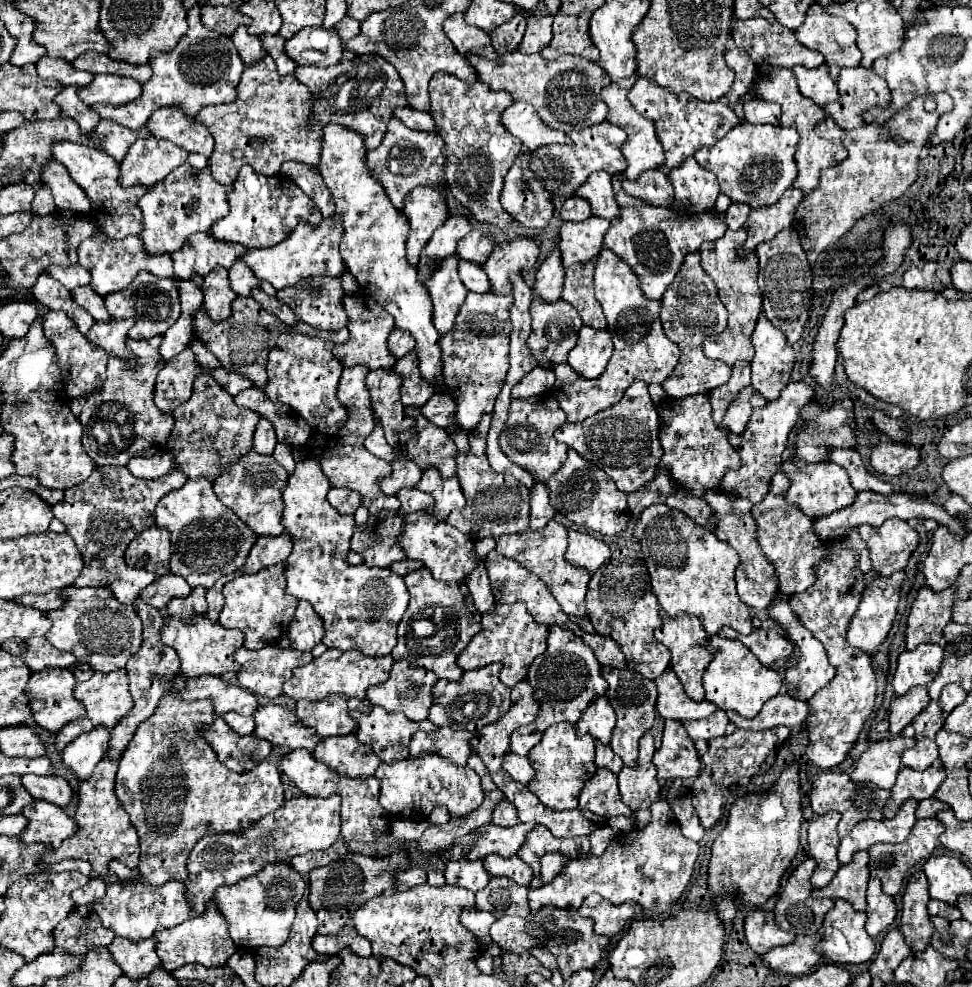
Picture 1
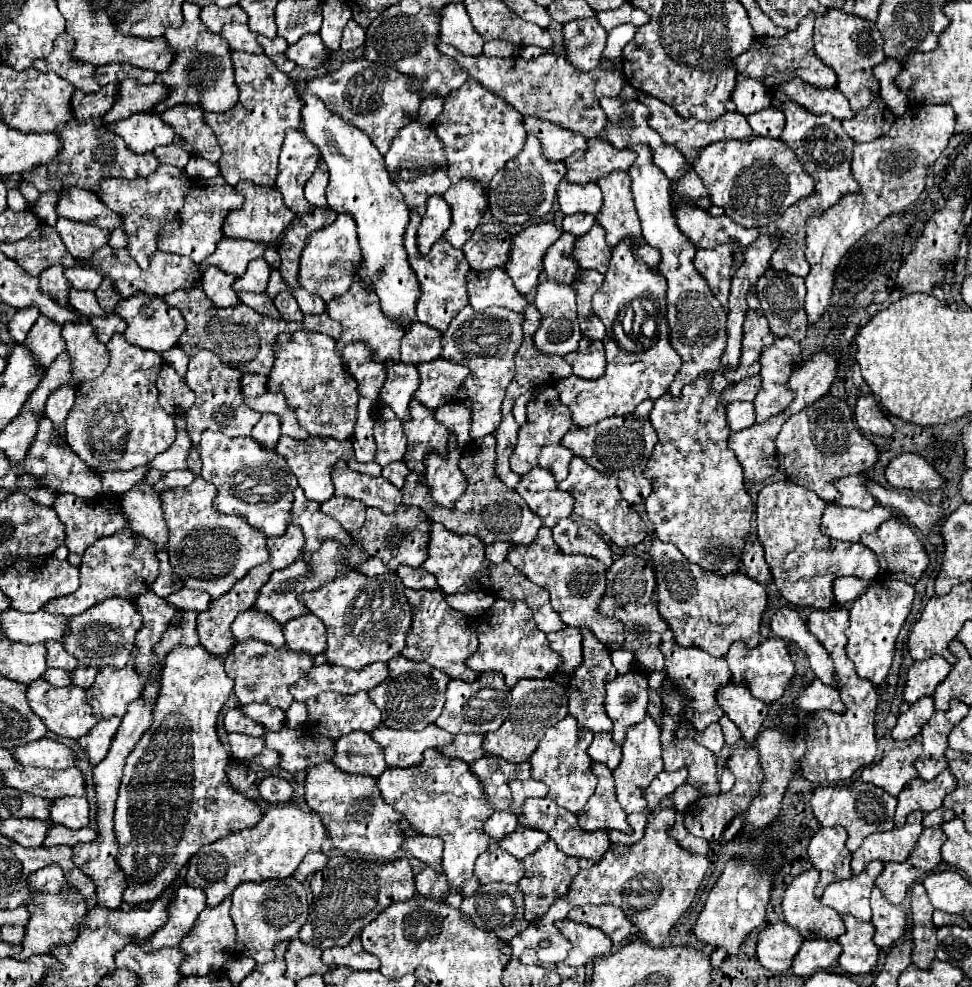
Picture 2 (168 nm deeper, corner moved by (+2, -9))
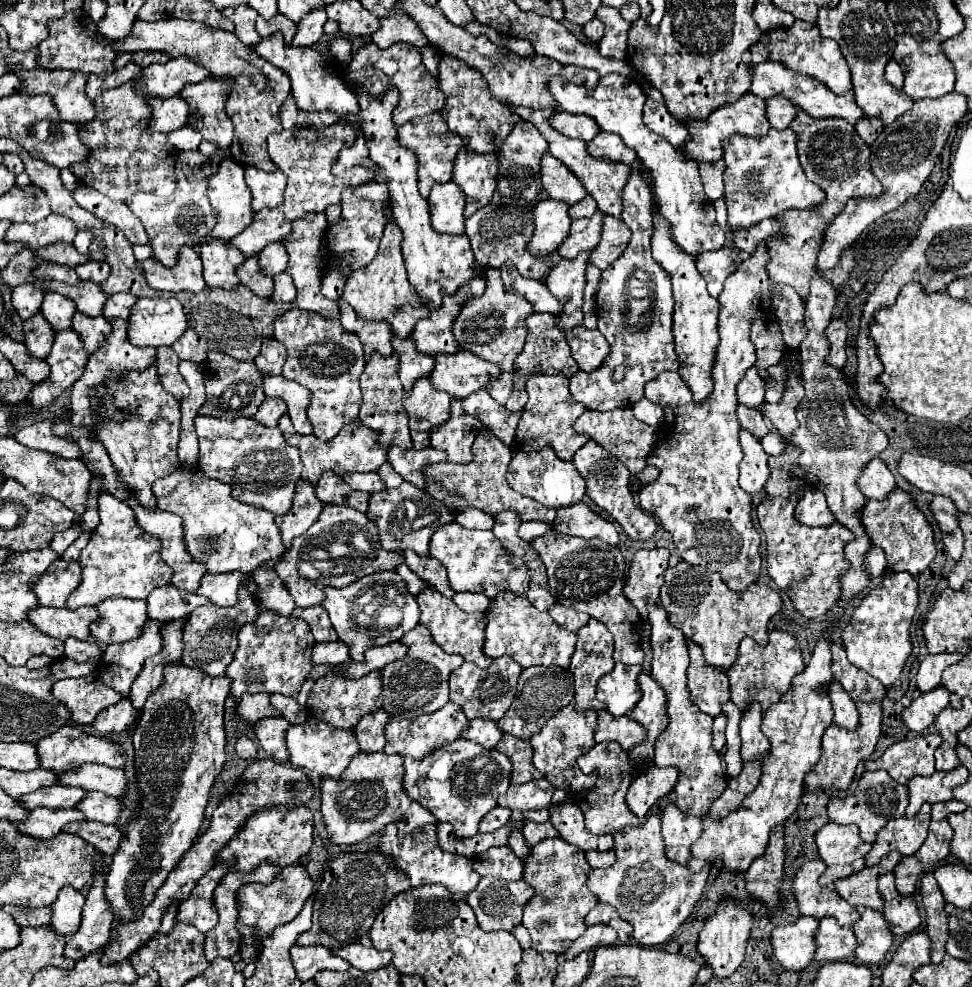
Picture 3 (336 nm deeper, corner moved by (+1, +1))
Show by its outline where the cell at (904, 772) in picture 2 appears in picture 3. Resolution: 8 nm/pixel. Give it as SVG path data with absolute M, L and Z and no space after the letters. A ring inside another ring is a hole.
M921 735L893 743L879 759L867 761L867 771L887 771L897 783L907 783L915 775L931 775L935 771L933 751L939 747L941 735Z

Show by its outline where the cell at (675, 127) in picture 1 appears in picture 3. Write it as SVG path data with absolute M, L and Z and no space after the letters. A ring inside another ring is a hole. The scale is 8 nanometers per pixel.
M745 93L735 103L729 103L729 105L723 105L723 107L715 109L705 121L689 119L683 125L691 133L691 143L689 143L687 157L695 159L697 163L714 163L717 159L721 159L723 157L721 141L727 139L733 133L741 133L741 135L765 135L769 131L769 121L765 121L765 101L761 101L753 93ZM709 151L713 151L713 153L709 153Z

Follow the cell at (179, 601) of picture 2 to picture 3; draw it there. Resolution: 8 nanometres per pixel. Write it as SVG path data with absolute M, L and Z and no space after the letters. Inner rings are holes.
M221 573L221 575L203 575L197 595L207 597L217 607L231 607L237 603L237 587L245 575L243 573Z

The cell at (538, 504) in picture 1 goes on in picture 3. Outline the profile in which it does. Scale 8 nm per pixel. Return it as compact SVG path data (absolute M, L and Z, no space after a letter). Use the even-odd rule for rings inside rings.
M545 447L537 453L531 453L531 455L519 451L509 463L507 481L517 493L521 493L525 497L531 497L531 499L543 503L545 507L553 507L553 509L569 507L573 503L579 503L585 495L585 481L573 469L573 463L571 461L561 461L553 453L553 449L549 449L549 447Z

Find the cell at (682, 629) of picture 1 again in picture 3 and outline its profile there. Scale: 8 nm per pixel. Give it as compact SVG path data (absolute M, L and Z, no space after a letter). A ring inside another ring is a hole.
M687 641L691 665L689 665L689 691L691 701L707 715L717 717L721 713L721 705L731 699L729 677L725 669L709 667L703 657L703 649L693 641Z

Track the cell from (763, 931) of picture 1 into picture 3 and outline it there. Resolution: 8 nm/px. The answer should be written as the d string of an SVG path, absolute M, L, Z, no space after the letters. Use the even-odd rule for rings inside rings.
M801 915L799 919L777 925L771 931L771 947L783 967L791 971L801 971L811 963L815 949L813 931L817 929L817 925L819 923L815 917Z

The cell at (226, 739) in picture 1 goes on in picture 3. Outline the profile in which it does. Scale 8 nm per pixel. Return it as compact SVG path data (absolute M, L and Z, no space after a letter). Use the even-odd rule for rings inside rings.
M265 717L253 725L255 739L275 761L289 759L289 751L285 747L285 729L289 729L289 723L283 717Z

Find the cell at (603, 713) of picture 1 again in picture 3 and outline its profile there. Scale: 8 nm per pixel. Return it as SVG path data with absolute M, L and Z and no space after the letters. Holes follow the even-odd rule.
M589 619L589 623L577 631L577 647L575 647L575 653L571 657L571 665L569 665L569 671L575 677L575 709L577 711L587 711L587 709L601 711L601 709L605 709L605 705L601 705L595 699L595 687L603 675L613 671L613 665L615 665L615 661L613 661L613 635L607 631L605 625L601 625L601 621Z

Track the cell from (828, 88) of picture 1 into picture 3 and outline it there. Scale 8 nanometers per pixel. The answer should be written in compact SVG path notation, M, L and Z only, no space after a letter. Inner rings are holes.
M767 61L767 63L761 63L761 65L753 67L751 93L757 95L757 97L761 97L761 99L769 99L773 95L783 95L793 105L797 105L799 109L807 111L811 117L845 117L845 121L849 121L851 125L855 125L855 121L863 117L863 111L853 101L853 93L851 91L845 93L845 95L835 95L831 89L827 89L817 79L799 75L799 73L787 69L785 65L773 63L773 61Z

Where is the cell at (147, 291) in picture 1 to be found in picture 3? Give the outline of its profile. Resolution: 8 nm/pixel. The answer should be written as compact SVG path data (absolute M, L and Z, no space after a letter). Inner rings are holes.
M173 297L137 299L129 317L129 341L137 347L171 345L187 329L183 305Z

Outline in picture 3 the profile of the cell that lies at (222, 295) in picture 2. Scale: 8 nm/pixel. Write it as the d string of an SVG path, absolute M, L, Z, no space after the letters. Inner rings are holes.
M211 241L209 245L201 245L199 249L203 267L205 267L205 283L207 287L235 289L239 285L235 269L245 257L225 241Z

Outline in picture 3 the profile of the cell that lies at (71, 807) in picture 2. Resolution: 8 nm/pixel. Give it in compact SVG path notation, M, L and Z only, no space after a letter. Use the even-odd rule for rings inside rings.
M89 791L85 799L77 803L77 811L85 815L89 821L101 821L101 823L115 823L119 817L119 799L109 797L105 793Z

